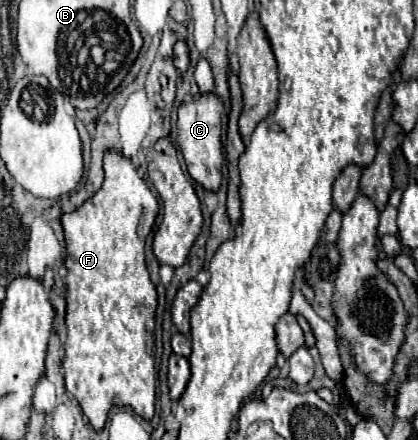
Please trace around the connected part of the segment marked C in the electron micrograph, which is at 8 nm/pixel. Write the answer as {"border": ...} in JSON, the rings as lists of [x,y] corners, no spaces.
{"border":[[[205,93],[195,97],[189,105],[179,107],[177,121],[177,143],[183,151],[185,165],[193,181],[201,183],[207,191],[219,191],[221,187],[221,169],[223,169],[223,145],[221,145],[221,113],[223,105],[215,93]]]}

